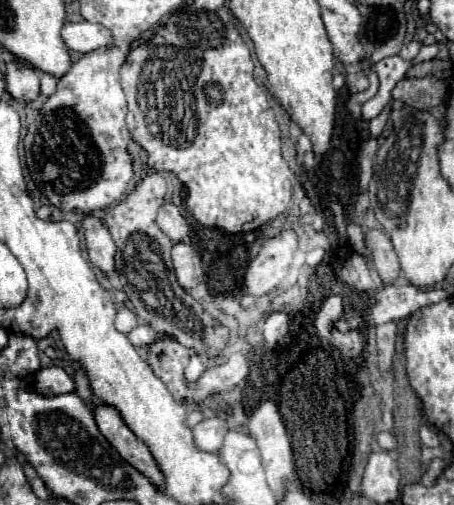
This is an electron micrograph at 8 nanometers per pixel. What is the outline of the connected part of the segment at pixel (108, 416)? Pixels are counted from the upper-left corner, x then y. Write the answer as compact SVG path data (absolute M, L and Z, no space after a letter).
M98 404L94 408L94 420L104 438L114 446L114 450L118 450L118 454L122 454L122 458L126 458L126 462L130 462L136 470L142 470L142 474L146 474L152 482L158 482L158 486L164 488L164 476L158 470L150 450L142 440L134 436L134 432L126 426L114 406Z

